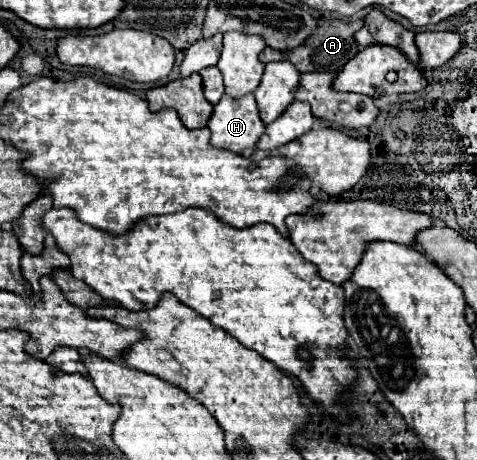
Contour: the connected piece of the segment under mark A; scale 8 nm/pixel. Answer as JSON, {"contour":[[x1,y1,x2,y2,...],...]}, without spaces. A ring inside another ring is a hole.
{"contour":[[325,21,321,23,301,47,287,51,287,59,301,71,329,71,337,73,353,55,357,55,359,47,353,39,355,31,363,27,363,21]]}

